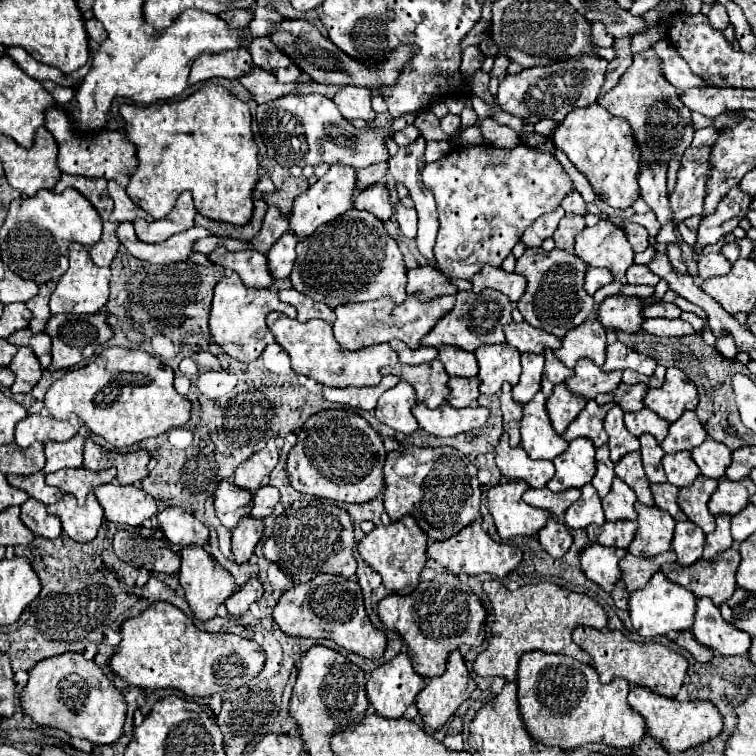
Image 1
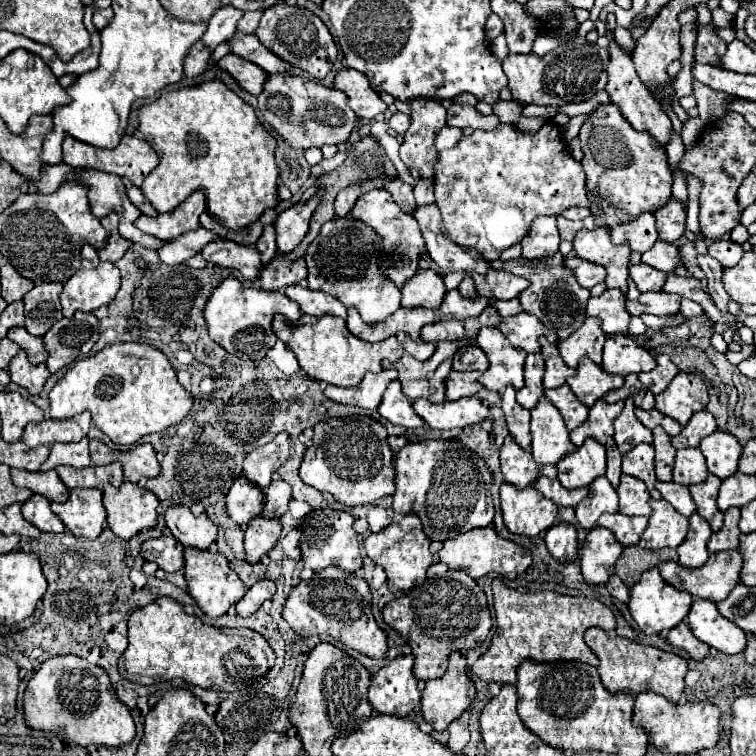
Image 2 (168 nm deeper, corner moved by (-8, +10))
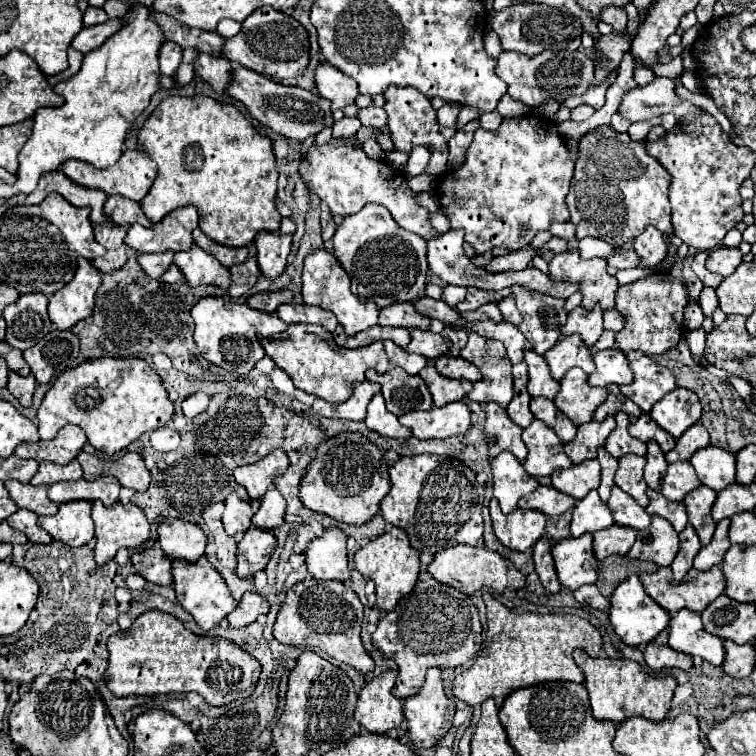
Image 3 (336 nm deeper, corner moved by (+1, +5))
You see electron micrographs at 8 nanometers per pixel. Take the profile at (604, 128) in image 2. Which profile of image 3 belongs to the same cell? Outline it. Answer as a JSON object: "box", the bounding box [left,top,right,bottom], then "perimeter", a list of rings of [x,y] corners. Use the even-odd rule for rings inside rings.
{"box":[567,125,671,245],"perimeter":[[[609,125],[583,135],[567,195],[571,221],[577,225],[575,237],[597,237],[621,245],[641,235],[647,225],[655,225],[663,235],[671,235],[669,183],[669,173],[647,155],[645,141],[633,141],[627,133],[617,133]]]}

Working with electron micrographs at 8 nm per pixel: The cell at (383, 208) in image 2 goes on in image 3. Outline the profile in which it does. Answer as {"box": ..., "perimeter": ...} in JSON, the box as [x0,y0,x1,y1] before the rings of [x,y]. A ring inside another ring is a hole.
{"box":[333,203,427,307],"perimeter":[[[367,203],[359,213],[345,217],[333,235],[333,249],[351,279],[351,293],[371,299],[379,307],[417,301],[425,295],[427,245],[425,239],[401,229],[383,205]]]}

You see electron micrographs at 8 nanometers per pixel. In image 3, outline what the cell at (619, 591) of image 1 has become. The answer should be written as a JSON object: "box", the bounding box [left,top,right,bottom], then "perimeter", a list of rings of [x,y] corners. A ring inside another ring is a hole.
{"box":[573,585,611,611],"perimeter":[[[583,585],[583,587],[573,591],[573,597],[581,605],[589,605],[589,607],[599,609],[599,611],[609,611],[609,607],[611,607],[611,601],[599,593],[597,585]]]}

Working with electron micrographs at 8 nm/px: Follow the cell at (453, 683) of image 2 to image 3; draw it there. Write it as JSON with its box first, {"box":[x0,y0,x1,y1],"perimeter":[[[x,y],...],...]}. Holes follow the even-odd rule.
{"box":[403,667,457,749],"perimeter":[[[431,667],[431,669],[427,671],[425,685],[419,689],[417,695],[407,697],[407,699],[405,699],[405,705],[403,705],[403,713],[405,713],[405,719],[407,719],[407,723],[409,723],[411,741],[413,741],[417,747],[423,747],[423,749],[429,749],[429,747],[435,747],[435,745],[437,745],[437,741],[451,729],[451,725],[453,725],[453,715],[455,715],[455,711],[457,711],[453,697],[447,697],[447,695],[445,695],[445,687],[443,687],[441,673],[443,673],[441,669]]]}

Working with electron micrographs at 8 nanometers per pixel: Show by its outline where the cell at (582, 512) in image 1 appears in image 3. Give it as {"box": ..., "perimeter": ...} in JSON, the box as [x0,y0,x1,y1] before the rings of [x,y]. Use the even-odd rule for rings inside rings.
{"box":[571,489,613,537],"perimeter":[[[595,489],[587,493],[587,497],[577,501],[573,509],[573,521],[571,521],[573,537],[579,537],[583,533],[595,533],[611,525],[613,525],[611,509],[599,499],[599,493]]]}

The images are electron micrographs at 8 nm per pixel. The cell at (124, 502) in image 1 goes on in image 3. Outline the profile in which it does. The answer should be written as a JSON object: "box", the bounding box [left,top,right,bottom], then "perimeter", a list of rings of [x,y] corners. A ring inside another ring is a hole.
{"box":[93,501,149,565],"perimeter":[[[101,501],[93,503],[95,521],[95,561],[105,565],[121,547],[137,547],[149,537],[149,521],[145,513],[133,503],[119,503],[105,507]]]}

